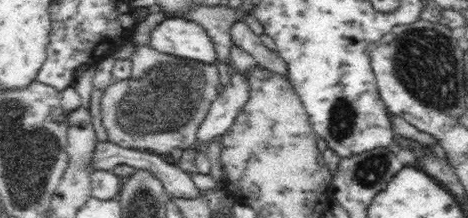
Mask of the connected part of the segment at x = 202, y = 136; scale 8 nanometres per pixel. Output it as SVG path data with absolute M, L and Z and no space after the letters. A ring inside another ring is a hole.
M237 71L232 75L229 85L221 88L219 97L211 102L208 114L197 129L196 144L207 144L217 135L222 136L233 125L248 97L247 78Z

